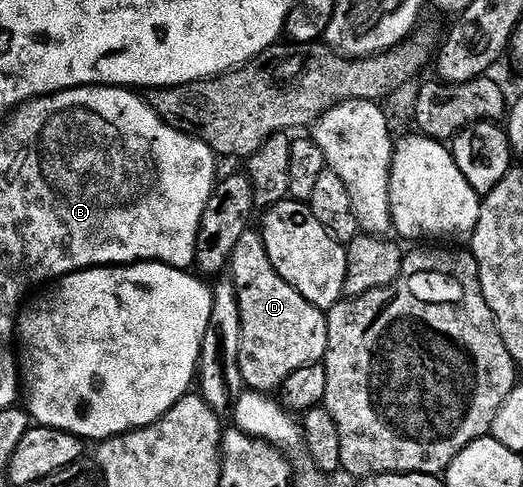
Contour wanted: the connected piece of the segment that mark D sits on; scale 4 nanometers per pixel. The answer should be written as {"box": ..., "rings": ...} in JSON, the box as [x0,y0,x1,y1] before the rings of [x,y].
{"box":[228,231,328,395],"rings":[[[247,231],[244,235],[240,235],[230,256],[228,277],[234,282],[235,293],[239,299],[240,355],[238,366],[243,386],[247,390],[267,395],[273,394],[281,390],[288,375],[292,375],[300,367],[319,364],[325,358],[328,347],[326,313],[317,309],[312,303],[308,303],[308,299],[304,299],[300,291],[296,291],[284,279],[280,279],[276,267],[272,267],[268,259],[268,251],[264,247],[261,232]]]}

